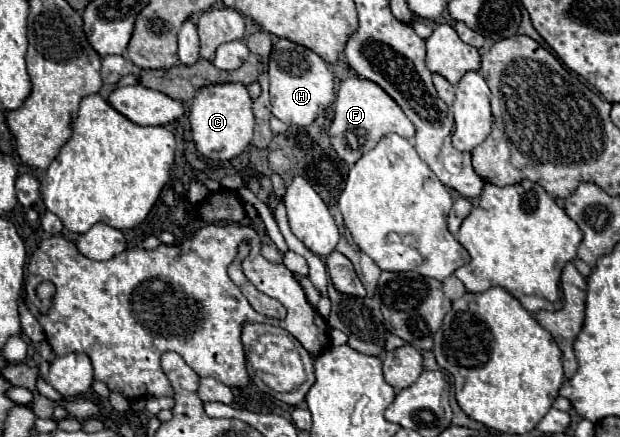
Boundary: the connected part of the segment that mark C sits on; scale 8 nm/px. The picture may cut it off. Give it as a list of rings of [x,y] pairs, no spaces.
[[[242,83],[208,85],[196,93],[188,121],[192,125],[192,139],[196,143],[196,149],[205,158],[216,162],[230,160],[240,155],[252,141],[254,135],[252,99]]]

